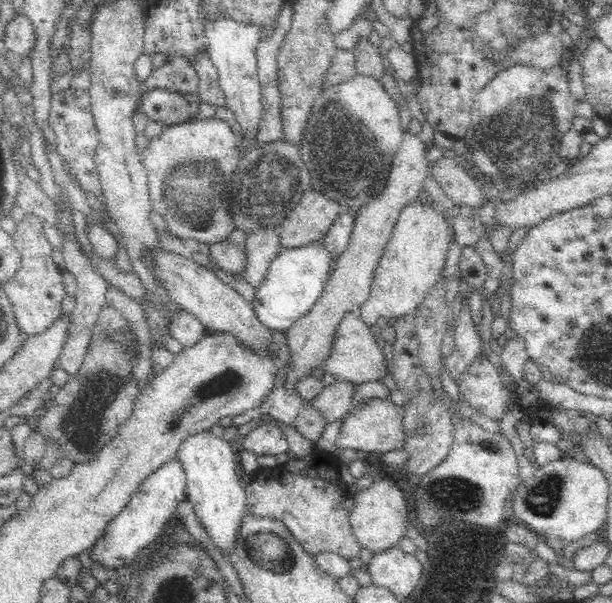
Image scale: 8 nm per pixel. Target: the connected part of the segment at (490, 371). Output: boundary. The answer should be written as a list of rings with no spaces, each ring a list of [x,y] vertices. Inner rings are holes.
[[[480,354],[468,371],[456,379],[456,384],[474,412],[498,422],[507,412],[507,389],[499,372],[486,356]]]

